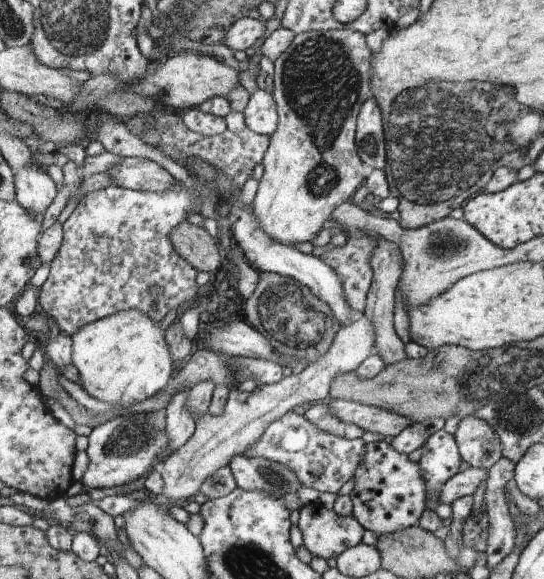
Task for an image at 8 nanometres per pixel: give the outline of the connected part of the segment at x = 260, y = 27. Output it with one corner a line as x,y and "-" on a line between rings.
244,17
237,20
229,29
227,37
224,40
232,51
248,50
254,47
260,41
264,32
266,32
265,20

